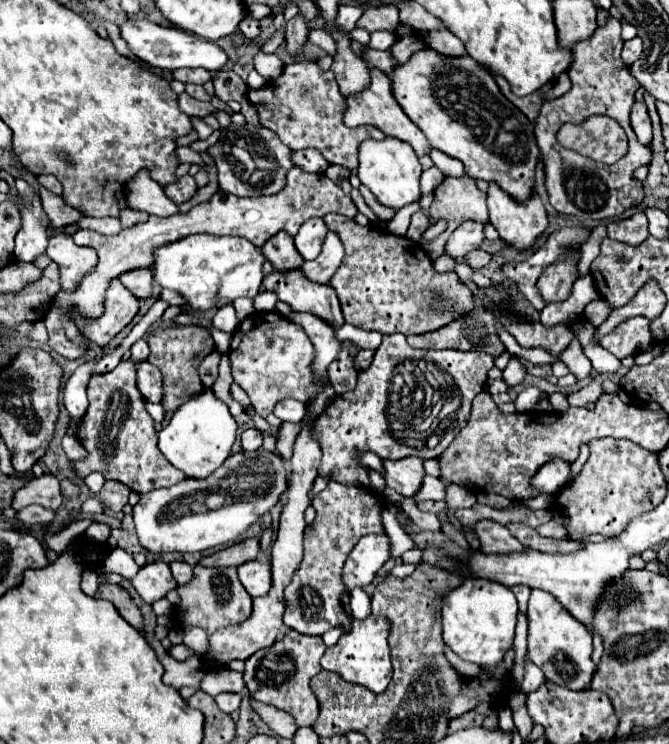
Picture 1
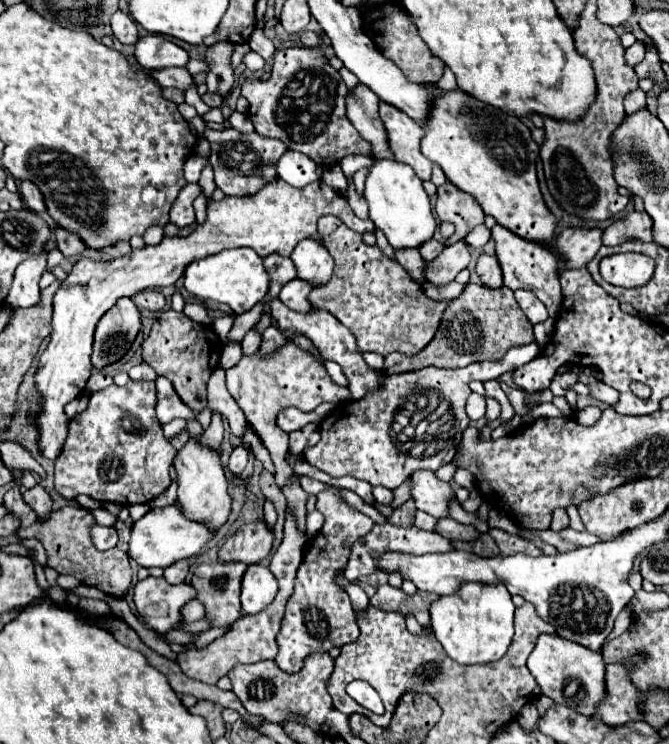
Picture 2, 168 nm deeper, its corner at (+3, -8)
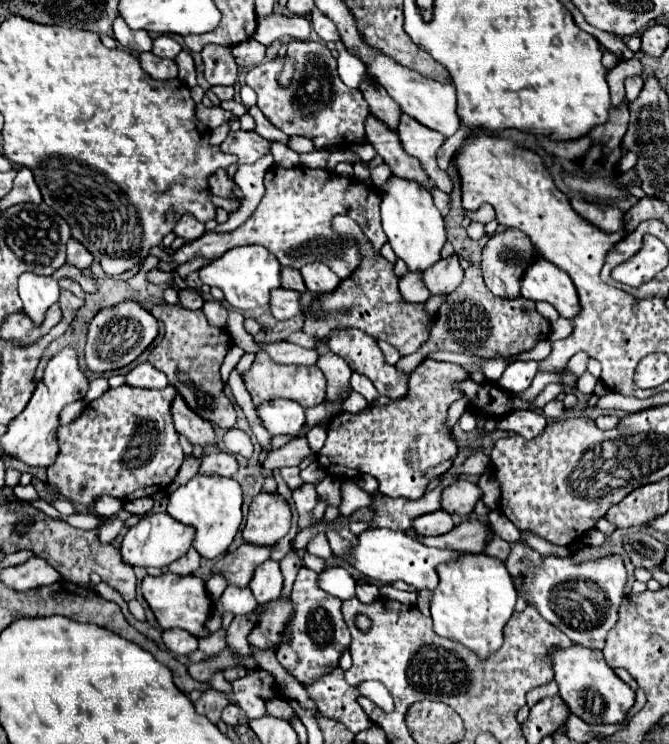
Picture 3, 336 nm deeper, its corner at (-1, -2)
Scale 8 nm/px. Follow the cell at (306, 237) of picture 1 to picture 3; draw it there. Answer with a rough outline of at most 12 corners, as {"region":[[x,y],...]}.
{"region":[[323,262],[303,266],[301,274],[313,294],[331,292],[339,276]]}

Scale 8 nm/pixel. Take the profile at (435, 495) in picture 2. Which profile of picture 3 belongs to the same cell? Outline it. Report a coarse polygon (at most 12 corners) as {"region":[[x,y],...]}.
{"region":[[457,478],[443,488],[441,508],[449,514],[473,512],[481,490]]}

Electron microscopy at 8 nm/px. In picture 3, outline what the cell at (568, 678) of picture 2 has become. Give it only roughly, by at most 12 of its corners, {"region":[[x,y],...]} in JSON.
{"region":[[549,648],[559,696],[587,724],[625,718],[635,692],[601,650]]}

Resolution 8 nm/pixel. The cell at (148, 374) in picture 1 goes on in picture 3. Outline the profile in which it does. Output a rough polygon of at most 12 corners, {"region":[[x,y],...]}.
{"region":[[175,396],[171,416],[179,434],[189,442],[215,444],[215,432]]}

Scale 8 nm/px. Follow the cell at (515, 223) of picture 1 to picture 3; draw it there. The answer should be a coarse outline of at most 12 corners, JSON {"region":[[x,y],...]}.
{"region":[[535,254],[521,296],[549,302],[563,318],[579,310],[567,272]]}

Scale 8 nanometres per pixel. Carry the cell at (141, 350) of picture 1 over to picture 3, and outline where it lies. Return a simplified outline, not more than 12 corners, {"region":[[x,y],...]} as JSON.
{"region":[[141,362],[127,374],[127,384],[165,388],[161,370]]}

